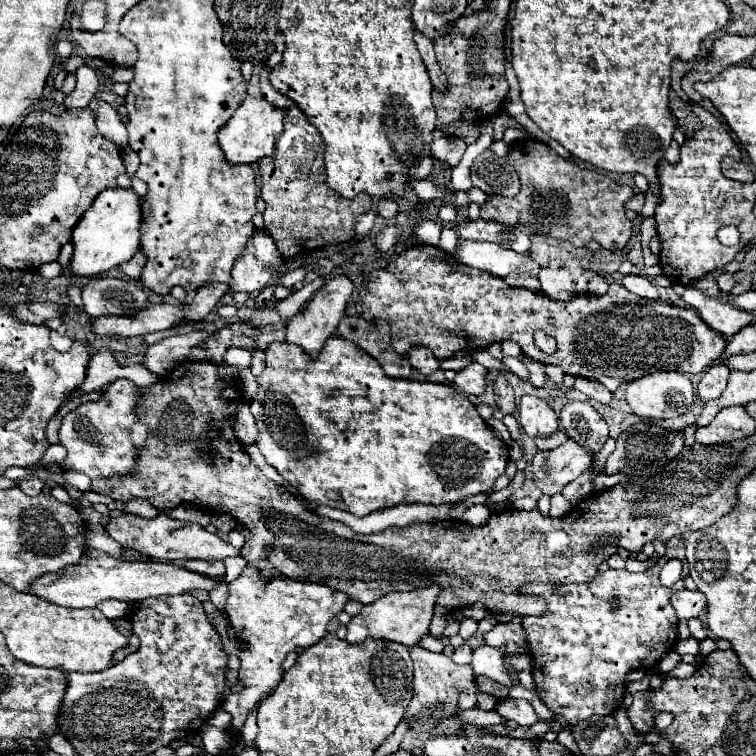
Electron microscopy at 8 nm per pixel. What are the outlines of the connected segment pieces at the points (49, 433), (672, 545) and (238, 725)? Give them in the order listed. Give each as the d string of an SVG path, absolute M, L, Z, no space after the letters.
M56 415L56 417L50 421L50 425L46 427L46 439L50 444L59 443L58 432L60 429L60 421L62 421L62 419Z
M670 539L670 543L668 543L668 559L678 559L678 561L682 561L682 565L684 565L684 569L682 569L682 579L688 577L686 559L684 559L684 541L682 541L682 539Z
M252 565L244 567L240 577L230 583L230 595L224 607L224 615L240 643L238 681L244 687L238 695L228 695L222 705L224 711L232 715L230 733L240 733L248 713L278 687L286 655L296 647L306 649L318 643L326 635L328 621L336 617L346 603L348 595L330 591L326 585L294 581L280 573L276 575L274 569L258 569Z

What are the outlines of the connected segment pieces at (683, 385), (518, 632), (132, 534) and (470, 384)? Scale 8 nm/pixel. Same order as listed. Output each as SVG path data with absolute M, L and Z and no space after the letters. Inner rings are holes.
M656 371L648 377L636 379L634 383L628 383L626 389L626 401L632 407L632 411L640 417L650 417L650 419L672 419L678 415L684 415L690 411L694 403L694 387L690 379L684 373L676 371Z
M512 617L510 621L498 623L488 633L484 633L484 643L490 645L490 647L502 647L508 641L514 641L520 647L526 647L528 645L526 631L522 627L522 619L520 617Z
M124 513L116 519L110 519L108 527L110 537L116 539L122 547L134 549L138 553L150 555L152 559L160 561L176 561L176 559L226 559L240 555L240 550L234 548L230 543L222 541L218 535L208 533L198 523L186 523L172 519L166 513L158 513L152 519L144 519L134 513Z
M470 363L466 369L458 371L456 373L456 387L460 387L460 391L464 391L466 395L482 395L488 381L486 381L486 375L488 375L488 369L482 367L480 363Z

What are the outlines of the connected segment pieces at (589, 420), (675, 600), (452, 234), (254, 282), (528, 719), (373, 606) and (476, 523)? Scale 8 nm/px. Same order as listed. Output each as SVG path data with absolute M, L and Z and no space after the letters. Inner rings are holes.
M570 401L560 411L560 427L570 439L594 455L604 447L608 435L606 421L586 401Z
M676 591L670 597L672 607L676 609L678 619L692 619L692 617L700 617L700 613L706 609L706 597L700 591Z
M444 227L442 229L442 239L440 239L438 247L442 251L446 251L446 253L452 253L454 247L456 247L456 243L458 243L458 233L454 229L450 229L450 227Z
M256 229L248 239L246 249L242 251L242 257L236 259L232 267L232 291L254 293L264 289L272 281L276 267L280 267L282 263L284 259L276 249L276 243L268 229Z
M506 699L506 701L496 705L496 711L502 717L512 719L522 727L530 727L530 725L534 725L538 721L536 711L532 709L532 705L526 699Z
M428 587L428 589L414 589L410 593L388 593L380 597L378 601L364 605L362 611L350 619L348 623L348 633L346 633L346 643L364 643L366 637L372 639L382 639L382 641L396 641L406 647L418 645L418 641L428 633L432 615L434 615L434 605L438 599L438 587Z
M472 505L472 507L468 507L464 511L462 523L472 525L472 527L480 527L480 525L484 525L488 521L488 517L490 517L490 511L488 511L486 505Z

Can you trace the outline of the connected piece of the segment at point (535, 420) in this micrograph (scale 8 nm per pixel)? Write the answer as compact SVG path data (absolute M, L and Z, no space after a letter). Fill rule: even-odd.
M524 395L518 403L518 421L528 437L550 437L558 429L554 409L538 397Z

